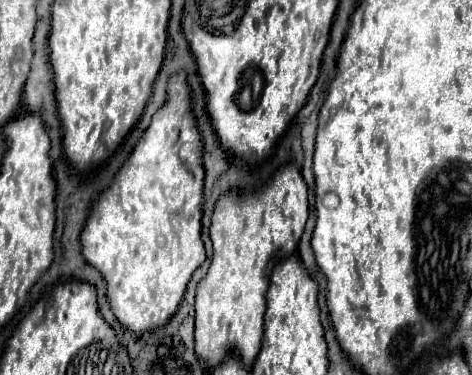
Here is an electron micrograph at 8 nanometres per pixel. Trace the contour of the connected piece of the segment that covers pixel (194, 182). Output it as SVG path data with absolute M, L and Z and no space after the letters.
M182 71L168 79L166 103L154 113L148 129L116 173L114 181L102 191L98 201L94 201L88 221L82 229L82 255L104 275L108 283L108 303L118 323L134 333L162 327L170 315L174 315L186 291L186 283L190 281L196 267L200 267L206 259L200 239L200 205L204 185L202 153L202 133L192 111L192 95L186 83L186 73Z

